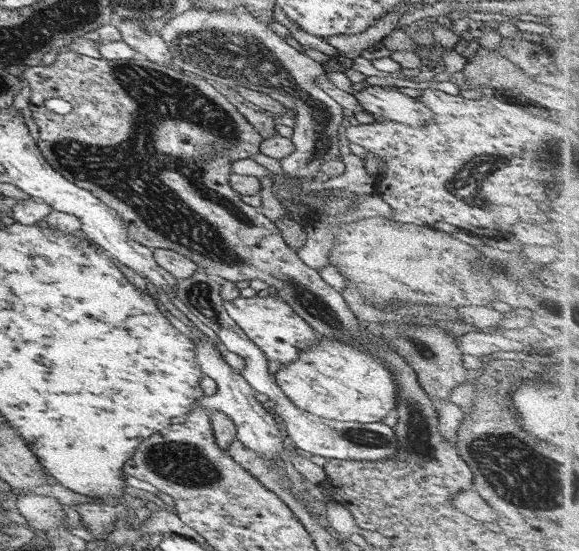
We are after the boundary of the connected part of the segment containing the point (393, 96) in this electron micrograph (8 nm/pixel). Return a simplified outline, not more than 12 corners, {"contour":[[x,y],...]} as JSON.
{"contour":[[358,87],[366,113],[408,127],[426,125],[433,113],[391,87]]}

